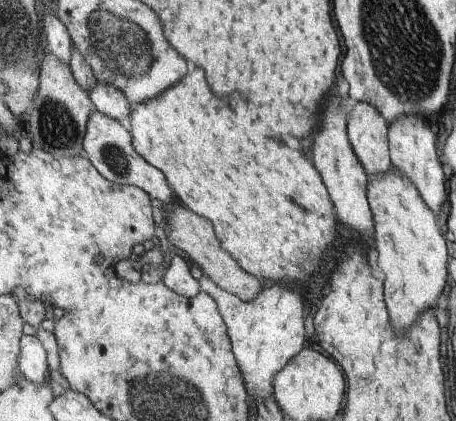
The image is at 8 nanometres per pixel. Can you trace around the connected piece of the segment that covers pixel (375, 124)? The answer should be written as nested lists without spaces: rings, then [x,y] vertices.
[[[357,102],[350,112],[348,137],[368,175],[389,171],[388,132],[382,113],[368,102]]]

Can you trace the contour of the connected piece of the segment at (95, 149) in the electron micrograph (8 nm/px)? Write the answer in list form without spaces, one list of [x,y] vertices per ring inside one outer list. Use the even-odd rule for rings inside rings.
[[[95,108],[86,130],[84,147],[86,156],[107,180],[120,185],[138,186],[153,198],[160,200],[166,208],[176,201],[173,190],[169,188],[167,177],[135,150],[131,133],[116,118]]]

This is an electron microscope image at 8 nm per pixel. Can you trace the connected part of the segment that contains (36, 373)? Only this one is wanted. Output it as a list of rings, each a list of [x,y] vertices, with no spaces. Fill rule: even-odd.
[[[37,334],[23,335],[20,352],[20,370],[35,384],[49,385],[51,367],[47,351]]]

